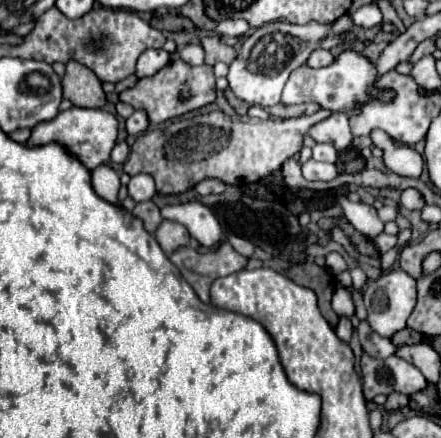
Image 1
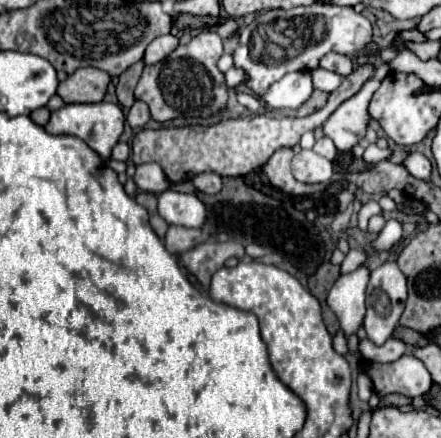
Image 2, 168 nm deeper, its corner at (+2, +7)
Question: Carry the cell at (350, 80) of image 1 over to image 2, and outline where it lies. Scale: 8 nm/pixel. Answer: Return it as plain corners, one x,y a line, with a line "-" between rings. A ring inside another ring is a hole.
309,71
287,73
283,79
275,81
263,95
263,101
271,109
299,109
313,93
313,83

